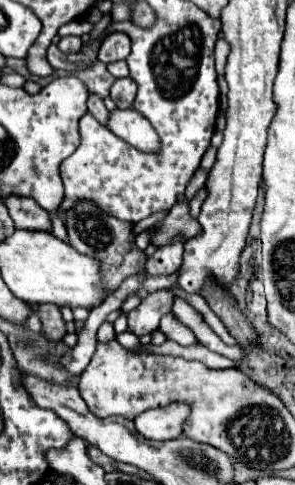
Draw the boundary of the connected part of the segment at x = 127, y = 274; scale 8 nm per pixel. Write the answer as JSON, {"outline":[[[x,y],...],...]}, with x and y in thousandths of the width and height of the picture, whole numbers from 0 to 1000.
{"outline":[[[261,412],[254,425],[234,429],[220,441],[220,470],[234,482],[234,503],[281,524],[336,528],[336,536],[349,540],[349,573],[356,573],[369,598],[390,598],[390,590],[403,590],[424,573],[444,573],[444,569],[485,569],[485,598],[498,598],[498,602],[593,590],[607,577],[607,557],[586,565],[559,565],[559,569],[498,565],[498,557],[492,557],[498,524],[458,507],[451,466],[458,462],[417,458],[417,454],[349,437],[322,416],[288,416],[288,412]]]}

